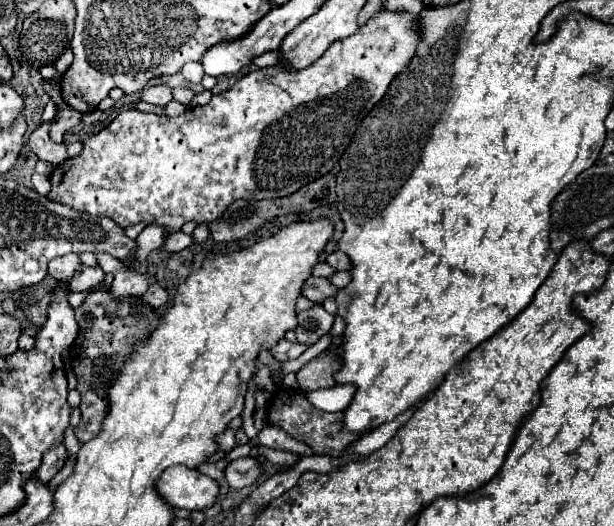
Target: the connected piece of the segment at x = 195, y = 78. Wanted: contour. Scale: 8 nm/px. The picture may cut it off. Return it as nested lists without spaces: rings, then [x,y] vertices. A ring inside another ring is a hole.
[[[188,62],[182,68],[184,78],[192,83],[200,83],[205,73],[200,62]]]

